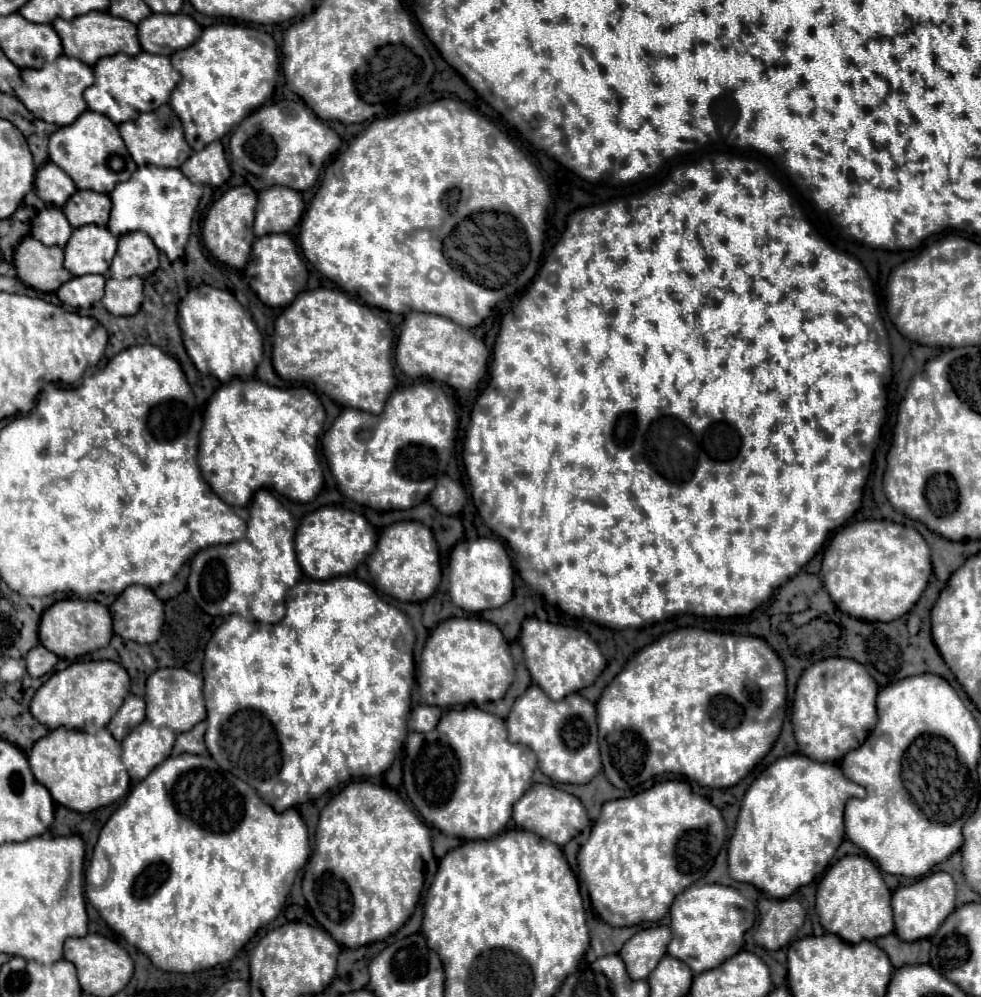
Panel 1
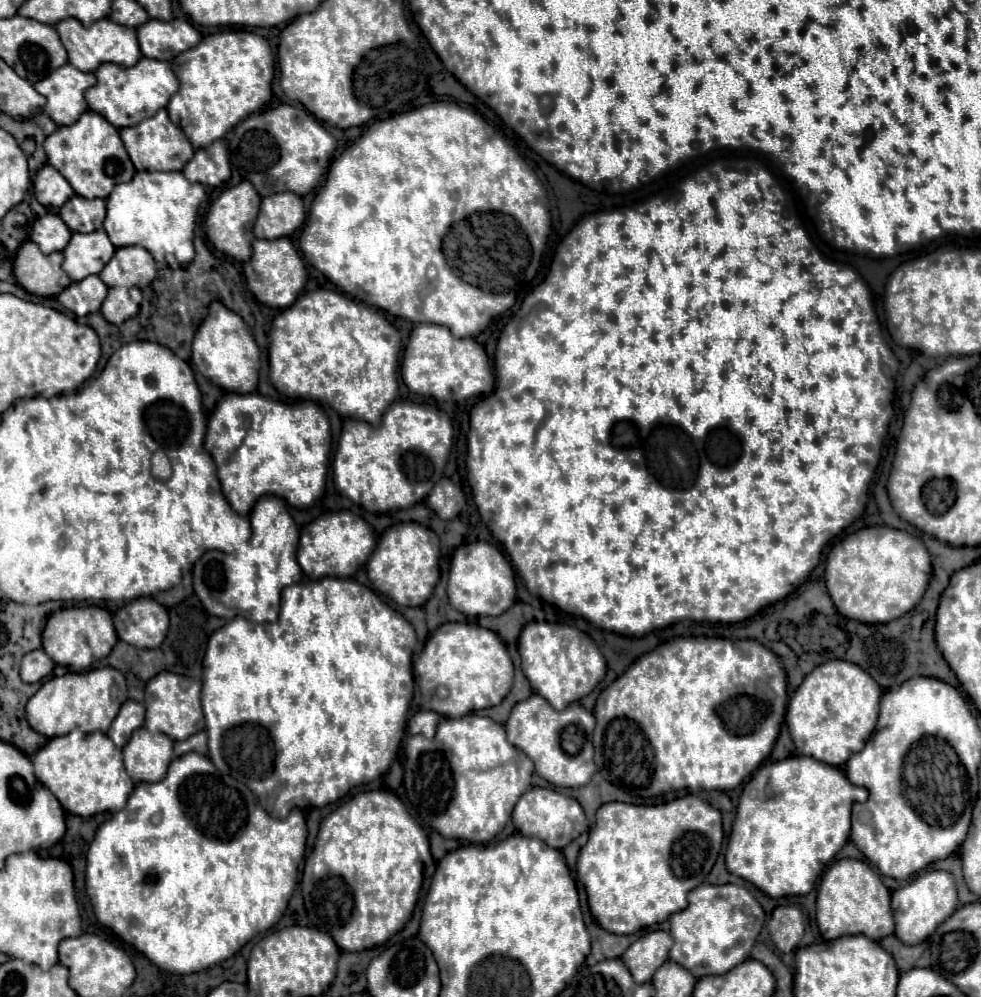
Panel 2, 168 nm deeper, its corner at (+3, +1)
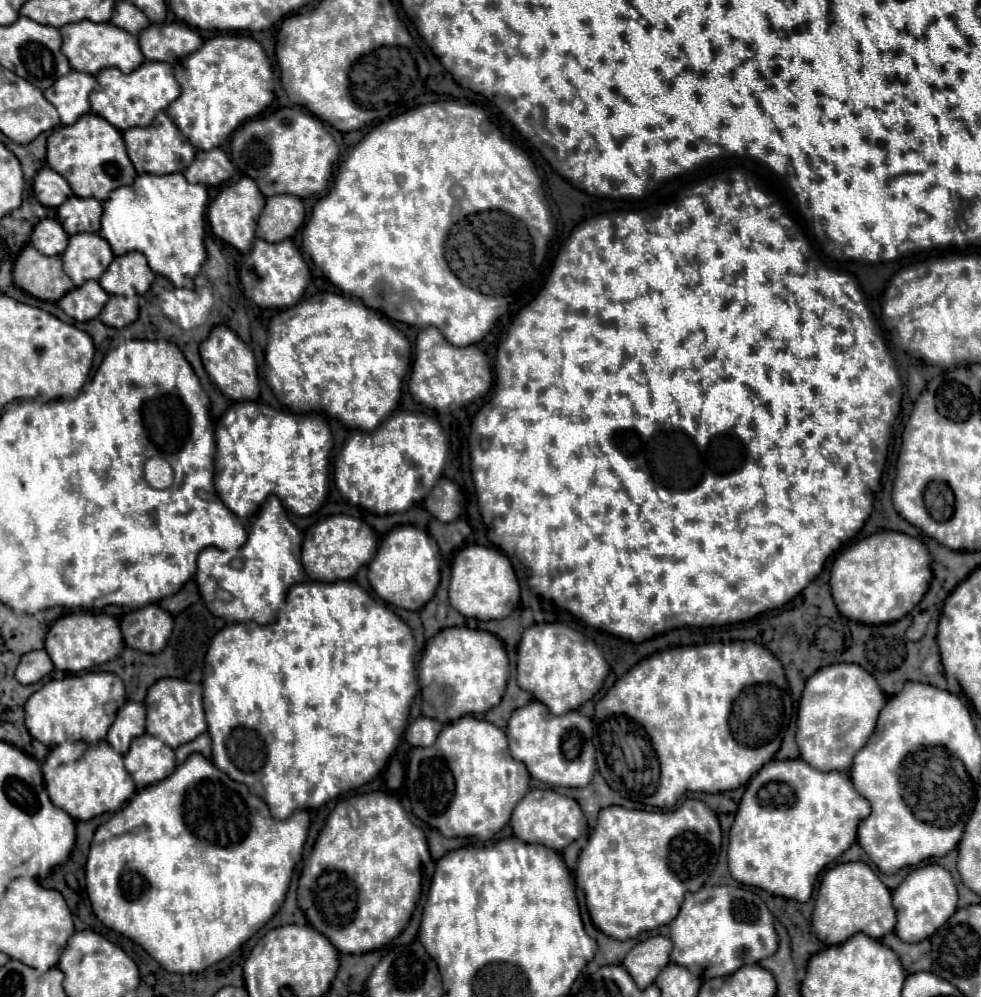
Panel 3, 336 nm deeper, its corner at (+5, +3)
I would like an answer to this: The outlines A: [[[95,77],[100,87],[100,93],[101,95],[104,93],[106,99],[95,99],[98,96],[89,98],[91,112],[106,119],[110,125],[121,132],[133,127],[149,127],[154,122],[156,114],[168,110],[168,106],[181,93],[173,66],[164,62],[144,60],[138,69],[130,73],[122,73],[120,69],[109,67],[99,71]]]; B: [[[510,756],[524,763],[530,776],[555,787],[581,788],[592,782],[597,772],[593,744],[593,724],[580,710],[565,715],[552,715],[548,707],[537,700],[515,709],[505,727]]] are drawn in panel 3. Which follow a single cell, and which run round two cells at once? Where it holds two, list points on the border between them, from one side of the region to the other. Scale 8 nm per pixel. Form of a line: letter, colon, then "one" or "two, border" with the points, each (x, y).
A: one
B: one

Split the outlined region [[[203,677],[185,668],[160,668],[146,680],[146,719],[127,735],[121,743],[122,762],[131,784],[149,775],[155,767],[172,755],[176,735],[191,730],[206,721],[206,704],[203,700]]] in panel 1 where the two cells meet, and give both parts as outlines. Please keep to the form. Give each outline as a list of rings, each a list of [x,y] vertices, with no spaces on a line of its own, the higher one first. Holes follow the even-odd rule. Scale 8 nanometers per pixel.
[[[160,668],[146,680],[146,720],[153,726],[168,726],[176,735],[191,730],[206,721],[206,704],[203,700],[203,677],[185,668]]]
[[[146,719],[140,722],[121,743],[122,762],[129,773],[131,784],[139,783],[169,758],[175,742],[175,731],[168,726],[153,726]]]

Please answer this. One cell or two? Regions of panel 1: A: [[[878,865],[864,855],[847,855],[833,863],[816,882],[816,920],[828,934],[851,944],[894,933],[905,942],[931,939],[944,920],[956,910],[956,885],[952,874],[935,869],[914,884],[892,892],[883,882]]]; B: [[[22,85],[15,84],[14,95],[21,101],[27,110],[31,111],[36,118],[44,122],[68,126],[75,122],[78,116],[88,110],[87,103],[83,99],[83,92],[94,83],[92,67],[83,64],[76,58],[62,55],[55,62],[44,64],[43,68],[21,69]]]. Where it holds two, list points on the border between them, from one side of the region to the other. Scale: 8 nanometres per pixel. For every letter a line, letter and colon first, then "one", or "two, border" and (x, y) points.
A: two, border (892, 892), (891, 911), (894, 932)
B: one

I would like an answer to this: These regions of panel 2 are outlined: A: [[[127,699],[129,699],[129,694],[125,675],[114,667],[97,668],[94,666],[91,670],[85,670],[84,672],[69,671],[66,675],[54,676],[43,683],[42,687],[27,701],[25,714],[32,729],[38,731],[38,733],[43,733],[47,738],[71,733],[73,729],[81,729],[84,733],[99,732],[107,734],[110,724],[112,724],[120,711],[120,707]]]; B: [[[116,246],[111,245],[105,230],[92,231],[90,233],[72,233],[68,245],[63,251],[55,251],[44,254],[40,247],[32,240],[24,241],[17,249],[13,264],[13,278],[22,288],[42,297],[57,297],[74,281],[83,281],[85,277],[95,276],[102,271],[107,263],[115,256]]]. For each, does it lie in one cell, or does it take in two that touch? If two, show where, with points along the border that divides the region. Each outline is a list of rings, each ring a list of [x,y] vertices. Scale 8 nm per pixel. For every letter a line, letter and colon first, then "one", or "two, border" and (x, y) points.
A: one
B: two, border (61, 252), (63, 256), (61, 268), (73, 281)

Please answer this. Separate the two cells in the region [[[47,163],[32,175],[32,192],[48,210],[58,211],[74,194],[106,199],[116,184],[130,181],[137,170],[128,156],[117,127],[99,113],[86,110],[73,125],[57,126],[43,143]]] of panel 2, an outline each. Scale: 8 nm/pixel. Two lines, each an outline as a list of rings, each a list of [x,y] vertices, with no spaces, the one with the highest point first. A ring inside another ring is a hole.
[[[86,110],[73,125],[57,126],[43,143],[47,163],[55,166],[75,194],[87,199],[106,199],[116,184],[130,181],[137,170],[128,156],[117,127],[99,113]]]
[[[48,163],[40,166],[36,174],[32,175],[31,190],[41,205],[54,211],[58,211],[59,207],[75,194],[67,178]]]

